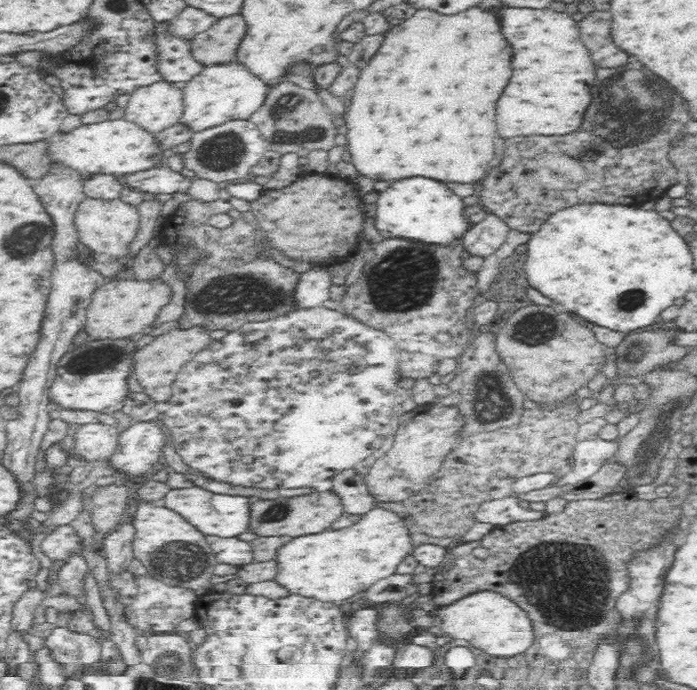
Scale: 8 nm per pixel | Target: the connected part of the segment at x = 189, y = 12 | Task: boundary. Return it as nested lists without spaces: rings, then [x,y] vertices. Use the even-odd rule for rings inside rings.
[[[187,5],[176,18],[167,21],[167,29],[180,38],[193,38],[214,26],[218,19],[205,10]]]

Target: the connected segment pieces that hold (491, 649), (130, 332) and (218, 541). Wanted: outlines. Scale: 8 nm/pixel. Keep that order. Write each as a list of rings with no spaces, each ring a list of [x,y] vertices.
[[[475,592],[450,606],[435,610],[435,630],[456,640],[466,640],[490,656],[510,658],[528,652],[534,644],[533,622],[520,606],[496,592]]]
[[[162,278],[120,280],[120,282],[102,284],[92,294],[92,302],[88,306],[86,332],[96,340],[134,336],[158,320],[158,314],[170,302],[170,298],[172,298],[172,288]]]
[[[207,535],[208,550],[219,564],[244,566],[254,563],[254,547],[252,543],[240,540],[238,537],[222,538]]]

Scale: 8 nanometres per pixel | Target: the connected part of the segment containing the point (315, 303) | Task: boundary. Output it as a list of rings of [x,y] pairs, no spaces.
[[[313,266],[301,276],[298,290],[296,290],[296,299],[302,309],[322,306],[326,300],[330,299],[333,280],[326,267]]]

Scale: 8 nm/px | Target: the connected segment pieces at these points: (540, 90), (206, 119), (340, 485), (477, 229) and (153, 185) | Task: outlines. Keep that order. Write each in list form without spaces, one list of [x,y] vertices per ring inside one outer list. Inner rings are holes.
[[[508,8],[502,14],[504,34],[508,42],[514,46],[514,74],[510,86],[504,90],[502,98],[498,100],[498,132],[502,138],[510,136],[548,136],[566,137],[582,126],[584,114],[590,108],[594,96],[590,92],[592,84],[596,82],[596,66],[580,40],[579,22],[572,19],[572,15],[556,12],[552,9],[532,10],[532,8]]]
[[[237,58],[230,62],[207,65],[183,89],[184,116],[181,122],[191,126],[195,132],[200,132],[234,119],[249,120],[261,109],[269,90],[268,84],[250,72]]]
[[[353,469],[344,470],[333,478],[332,490],[342,496],[344,512],[362,516],[368,514],[376,504],[367,484],[364,484],[363,475],[357,474]]]
[[[488,214],[461,236],[465,250],[472,255],[488,256],[498,251],[511,228],[498,215]]]
[[[167,165],[153,168],[144,172],[135,172],[134,174],[122,177],[122,182],[130,188],[141,191],[143,194],[176,194],[184,192],[191,187],[191,184],[200,179],[197,174],[189,178],[180,172],[171,170]]]

